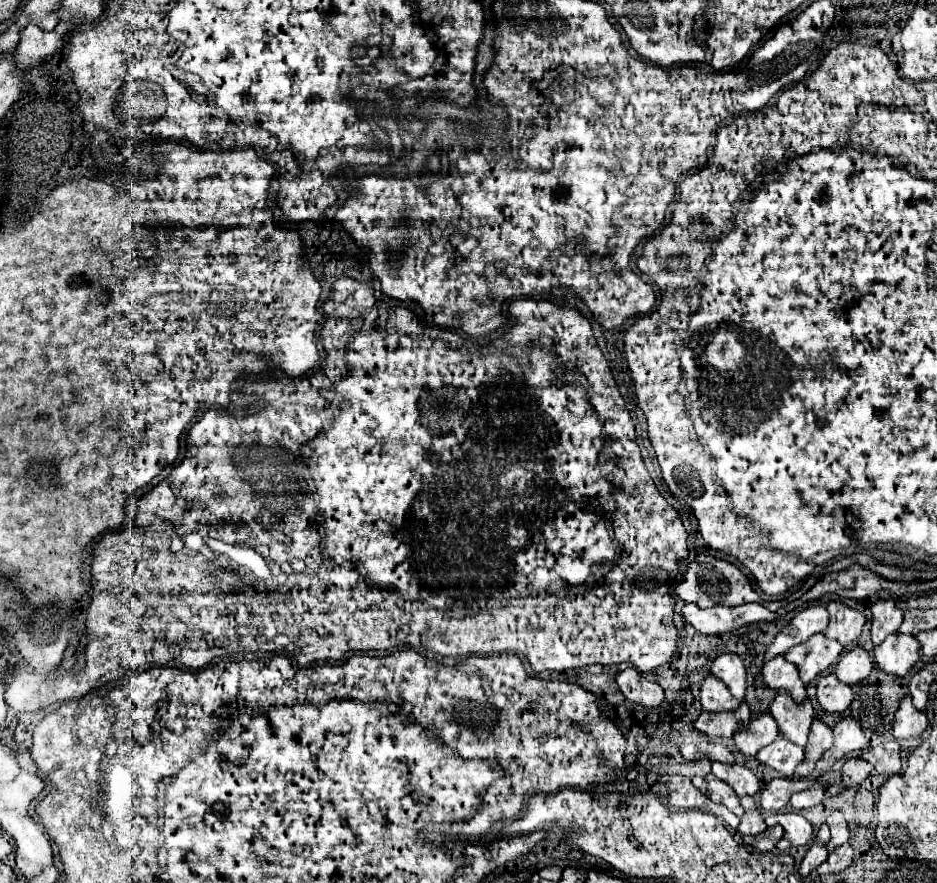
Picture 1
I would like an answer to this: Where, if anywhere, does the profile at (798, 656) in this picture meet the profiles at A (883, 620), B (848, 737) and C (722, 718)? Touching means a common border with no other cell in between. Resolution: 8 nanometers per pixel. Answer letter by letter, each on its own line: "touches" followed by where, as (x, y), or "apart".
A: apart
B: apart
C: apart

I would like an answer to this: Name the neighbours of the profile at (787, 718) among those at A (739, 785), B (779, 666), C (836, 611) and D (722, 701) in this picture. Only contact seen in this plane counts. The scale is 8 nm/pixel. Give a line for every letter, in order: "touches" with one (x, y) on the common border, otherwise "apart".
A: apart
B: touches (791, 695)
C: apart
D: apart

